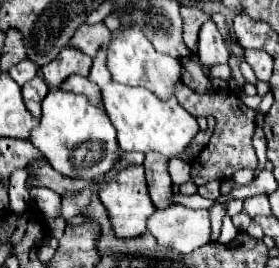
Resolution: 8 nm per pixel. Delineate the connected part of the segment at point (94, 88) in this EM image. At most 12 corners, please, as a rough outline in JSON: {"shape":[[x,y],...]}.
{"shape":[[72,75],[62,91],[86,95],[92,105],[102,101],[98,85],[86,77]]}

